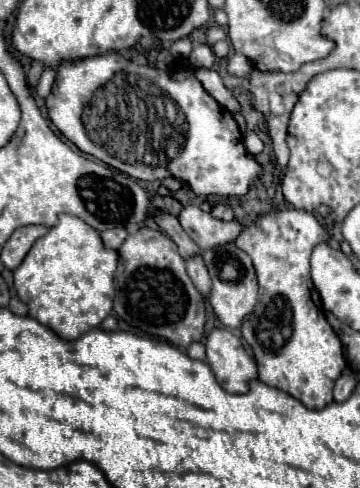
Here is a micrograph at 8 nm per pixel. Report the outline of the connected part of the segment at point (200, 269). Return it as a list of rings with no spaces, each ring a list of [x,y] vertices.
[[[198,255],[198,257],[192,257],[192,259],[186,259],[186,271],[188,271],[190,279],[194,281],[196,289],[202,293],[202,297],[208,299],[212,283],[210,283],[210,275],[208,275],[208,269],[204,267],[202,257]]]

